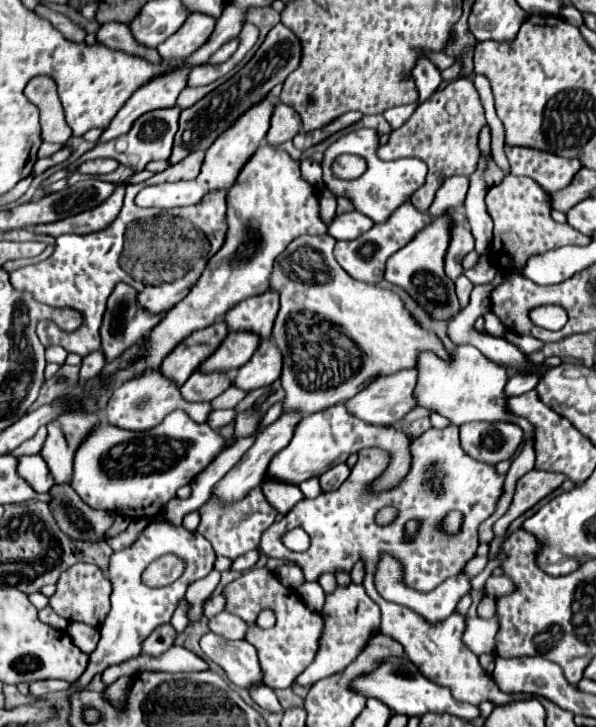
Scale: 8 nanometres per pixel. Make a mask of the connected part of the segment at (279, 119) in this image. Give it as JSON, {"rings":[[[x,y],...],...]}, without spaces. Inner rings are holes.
{"rings":[[[278,103],[274,113],[272,113],[270,131],[266,135],[266,141],[270,145],[282,145],[284,141],[294,139],[294,135],[298,135],[300,131],[302,131],[300,115],[292,107],[288,107],[284,103]]]}

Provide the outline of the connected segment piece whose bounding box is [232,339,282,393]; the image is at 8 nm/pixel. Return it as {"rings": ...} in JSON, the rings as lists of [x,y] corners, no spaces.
{"rings":[[[268,339],[262,341],[252,359],[238,369],[238,375],[234,377],[232,385],[246,393],[258,387],[268,387],[280,377],[280,369],[282,369],[282,357],[272,339]]]}

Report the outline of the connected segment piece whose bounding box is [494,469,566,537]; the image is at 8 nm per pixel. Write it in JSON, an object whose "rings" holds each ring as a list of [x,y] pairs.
{"rings":[[[536,469],[526,473],[526,477],[522,477],[522,481],[518,481],[518,485],[516,485],[516,493],[514,493],[514,501],[510,503],[510,509],[506,511],[506,515],[502,519],[498,519],[494,523],[494,535],[504,537],[508,525],[514,519],[518,519],[522,513],[532,509],[540,499],[544,499],[556,487],[560,487],[564,479],[566,479],[564,475],[536,471]]]}

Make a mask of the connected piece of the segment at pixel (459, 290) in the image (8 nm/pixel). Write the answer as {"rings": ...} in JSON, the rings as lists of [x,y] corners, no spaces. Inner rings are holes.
{"rings":[[[460,275],[460,277],[456,279],[456,295],[458,295],[462,307],[468,305],[468,299],[470,299],[470,291],[472,291],[472,287],[474,287],[474,285],[468,281],[466,275]]]}

